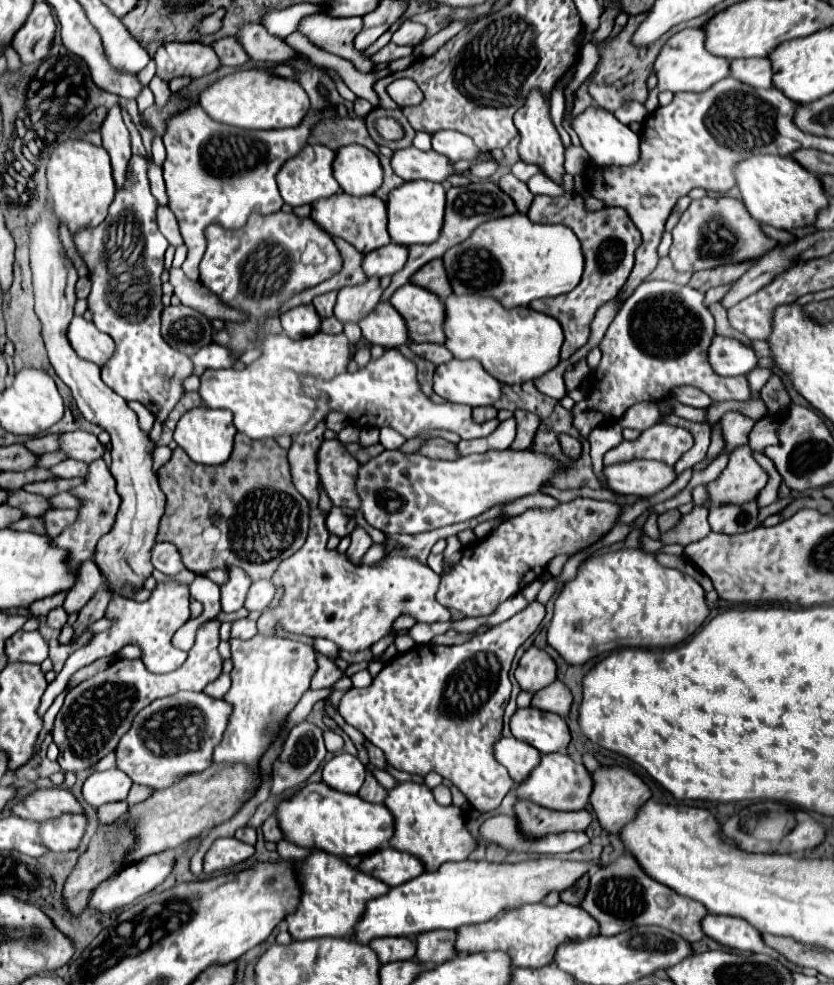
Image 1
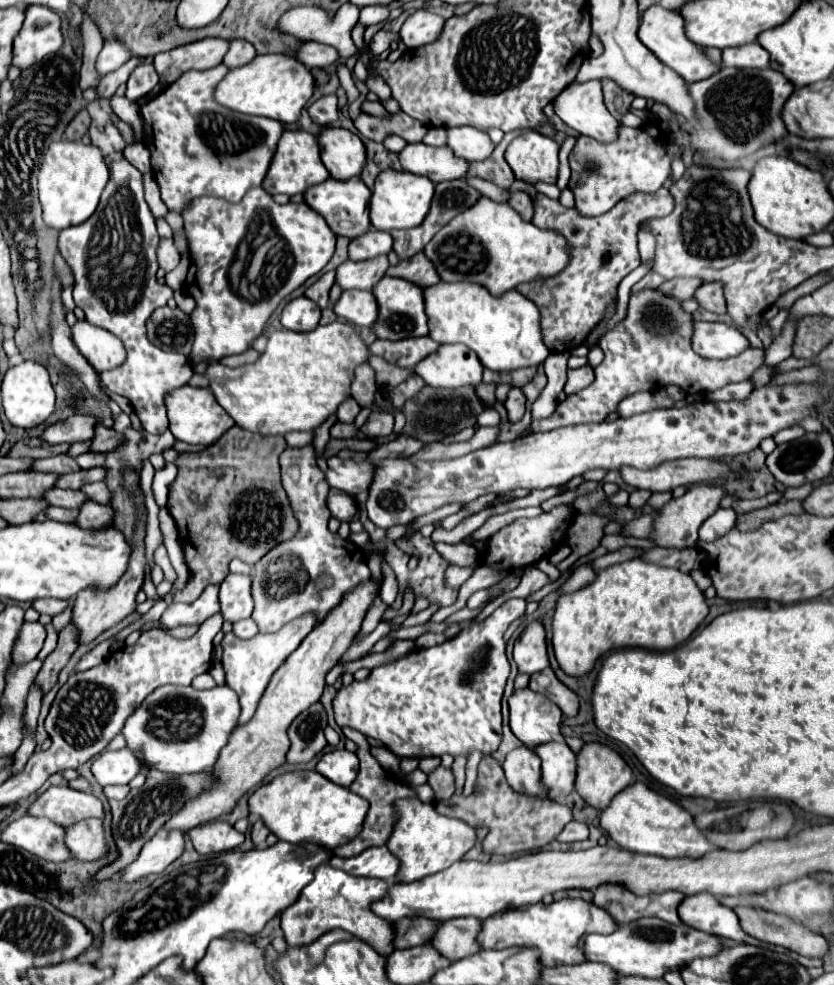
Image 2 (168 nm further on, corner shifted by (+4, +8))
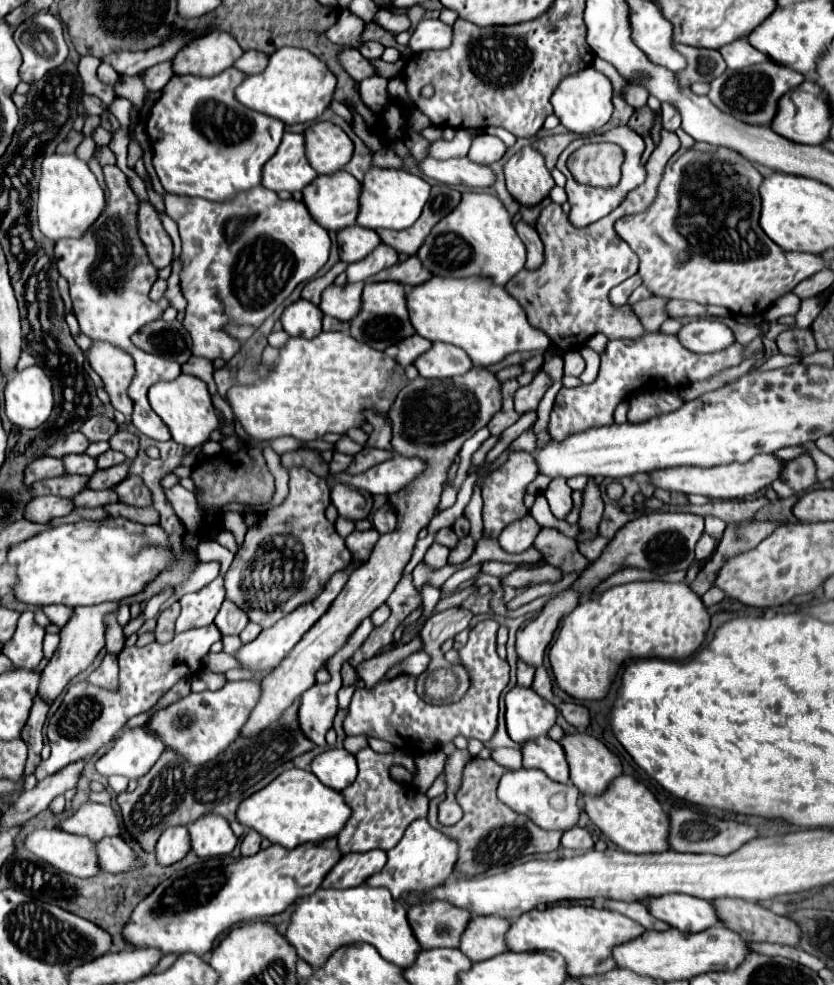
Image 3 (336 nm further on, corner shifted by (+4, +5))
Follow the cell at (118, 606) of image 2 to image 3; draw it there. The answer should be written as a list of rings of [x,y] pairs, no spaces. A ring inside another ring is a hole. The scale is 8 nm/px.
[[[104,603],[104,605],[96,605],[96,607],[76,607],[74,609],[74,617],[68,621],[68,625],[60,631],[60,645],[54,653],[54,657],[48,661],[46,669],[40,675],[40,685],[38,685],[38,695],[46,701],[46,703],[54,703],[54,699],[62,693],[62,689],[84,669],[88,669],[96,655],[100,653],[100,649],[104,647],[104,617],[106,613],[116,613],[118,611],[118,603]]]

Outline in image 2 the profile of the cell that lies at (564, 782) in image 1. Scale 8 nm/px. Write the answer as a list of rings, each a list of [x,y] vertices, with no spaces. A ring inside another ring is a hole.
[[[548,742],[534,748],[542,758],[542,784],[548,796],[556,802],[564,802],[574,790],[576,780],[576,754],[566,742]]]

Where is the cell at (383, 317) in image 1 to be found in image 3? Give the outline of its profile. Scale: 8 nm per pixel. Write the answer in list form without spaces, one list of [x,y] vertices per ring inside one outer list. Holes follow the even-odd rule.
[[[364,283],[330,285],[326,291],[322,291],[320,309],[326,315],[336,317],[340,321],[352,321],[352,317],[356,317],[356,313],[360,311],[362,287],[364,287]]]

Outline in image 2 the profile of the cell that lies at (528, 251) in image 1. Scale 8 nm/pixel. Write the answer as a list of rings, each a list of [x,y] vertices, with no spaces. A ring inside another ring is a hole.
[[[484,196],[468,212],[448,222],[424,248],[424,254],[436,266],[444,282],[476,282],[492,296],[502,296],[518,284],[550,278],[560,274],[572,260],[568,240],[552,228],[538,228],[522,220],[508,204],[494,202]]]

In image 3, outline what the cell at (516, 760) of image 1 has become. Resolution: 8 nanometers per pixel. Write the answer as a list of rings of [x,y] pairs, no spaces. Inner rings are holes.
[[[518,769],[506,773],[498,783],[498,799],[508,805],[512,811],[526,815],[532,823],[542,829],[568,831],[578,823],[580,817],[580,793],[572,783],[554,783],[538,769]]]

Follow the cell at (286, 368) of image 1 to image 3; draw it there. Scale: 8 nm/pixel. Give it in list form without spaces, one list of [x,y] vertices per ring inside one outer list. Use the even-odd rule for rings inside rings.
[[[322,331],[314,339],[290,337],[268,377],[250,387],[232,387],[226,399],[244,431],[256,441],[272,441],[286,435],[298,441],[312,441],[326,433],[346,435],[348,429],[362,427],[366,409],[388,415],[404,383],[404,367],[386,353],[358,343],[346,333]]]

